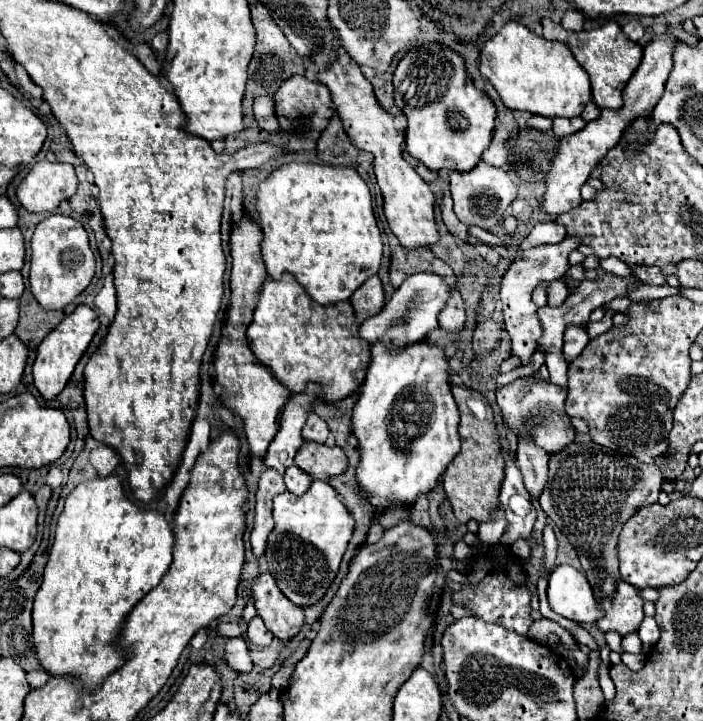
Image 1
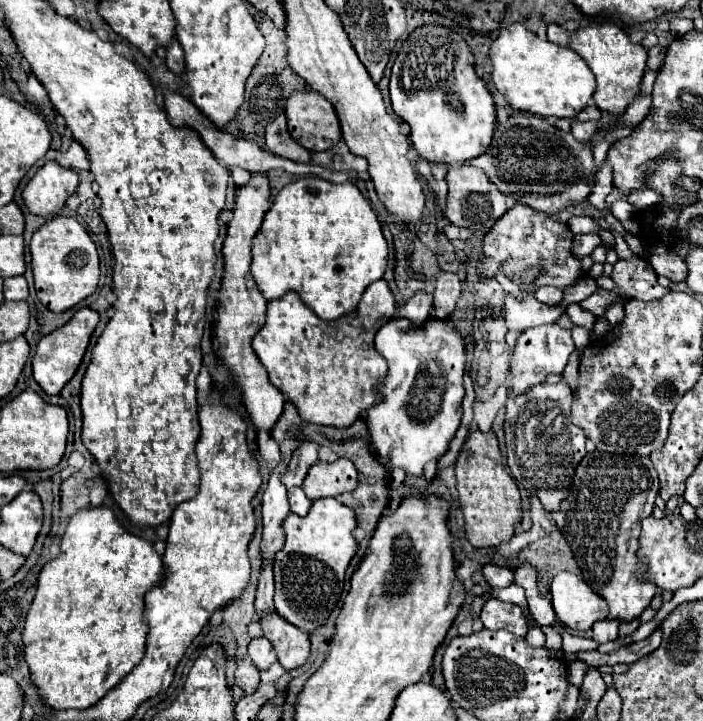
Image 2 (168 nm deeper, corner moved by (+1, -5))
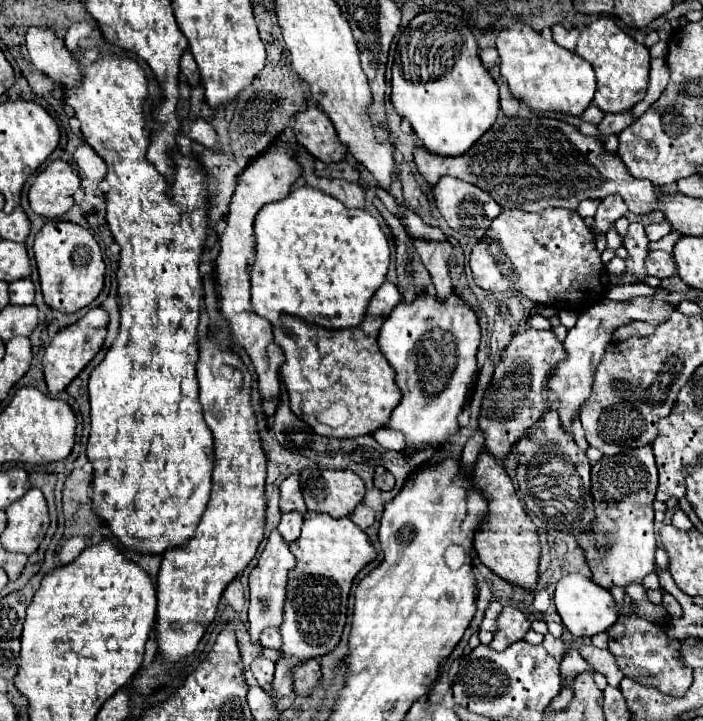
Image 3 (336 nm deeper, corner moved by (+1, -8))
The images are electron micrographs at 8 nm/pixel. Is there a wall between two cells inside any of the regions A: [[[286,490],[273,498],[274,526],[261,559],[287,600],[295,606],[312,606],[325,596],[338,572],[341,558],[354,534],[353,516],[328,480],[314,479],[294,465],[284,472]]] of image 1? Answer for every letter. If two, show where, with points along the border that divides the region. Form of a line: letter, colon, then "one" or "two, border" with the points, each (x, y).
A: two, border (314, 479), (300, 495), (286, 490)

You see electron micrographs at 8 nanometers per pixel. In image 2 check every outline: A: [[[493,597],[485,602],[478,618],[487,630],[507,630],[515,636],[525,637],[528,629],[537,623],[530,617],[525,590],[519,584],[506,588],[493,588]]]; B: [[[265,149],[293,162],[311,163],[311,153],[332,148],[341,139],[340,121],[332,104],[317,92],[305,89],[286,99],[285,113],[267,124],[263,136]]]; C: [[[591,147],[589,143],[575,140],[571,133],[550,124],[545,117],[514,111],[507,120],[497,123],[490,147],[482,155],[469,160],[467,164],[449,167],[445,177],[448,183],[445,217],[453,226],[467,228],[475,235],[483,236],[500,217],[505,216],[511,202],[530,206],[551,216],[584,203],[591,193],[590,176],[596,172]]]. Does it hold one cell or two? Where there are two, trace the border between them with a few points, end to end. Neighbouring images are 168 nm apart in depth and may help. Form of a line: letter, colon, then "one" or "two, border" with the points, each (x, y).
A: two, border (493, 597), (501, 601), (515, 603), (521, 609), (525, 623), (529, 628)
B: two, border (285, 113), (286, 126), (289, 133), (310, 153)
C: two, border (467, 163), (479, 168), (510, 202)

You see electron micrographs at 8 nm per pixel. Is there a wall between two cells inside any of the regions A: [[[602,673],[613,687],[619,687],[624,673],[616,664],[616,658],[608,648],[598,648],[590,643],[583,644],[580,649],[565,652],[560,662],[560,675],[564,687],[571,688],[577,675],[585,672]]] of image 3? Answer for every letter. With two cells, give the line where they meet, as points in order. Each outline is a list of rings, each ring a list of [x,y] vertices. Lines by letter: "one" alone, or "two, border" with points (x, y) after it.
A: two, border (577, 649), (585, 660), (593, 671)

